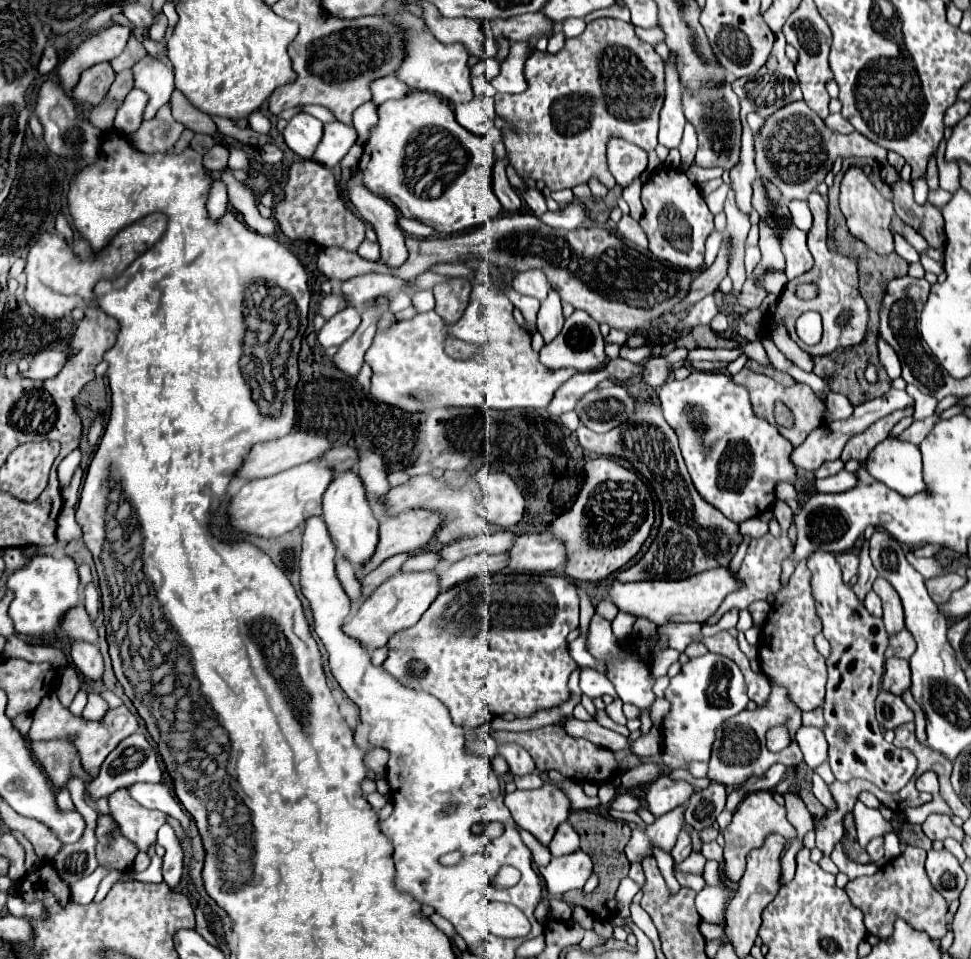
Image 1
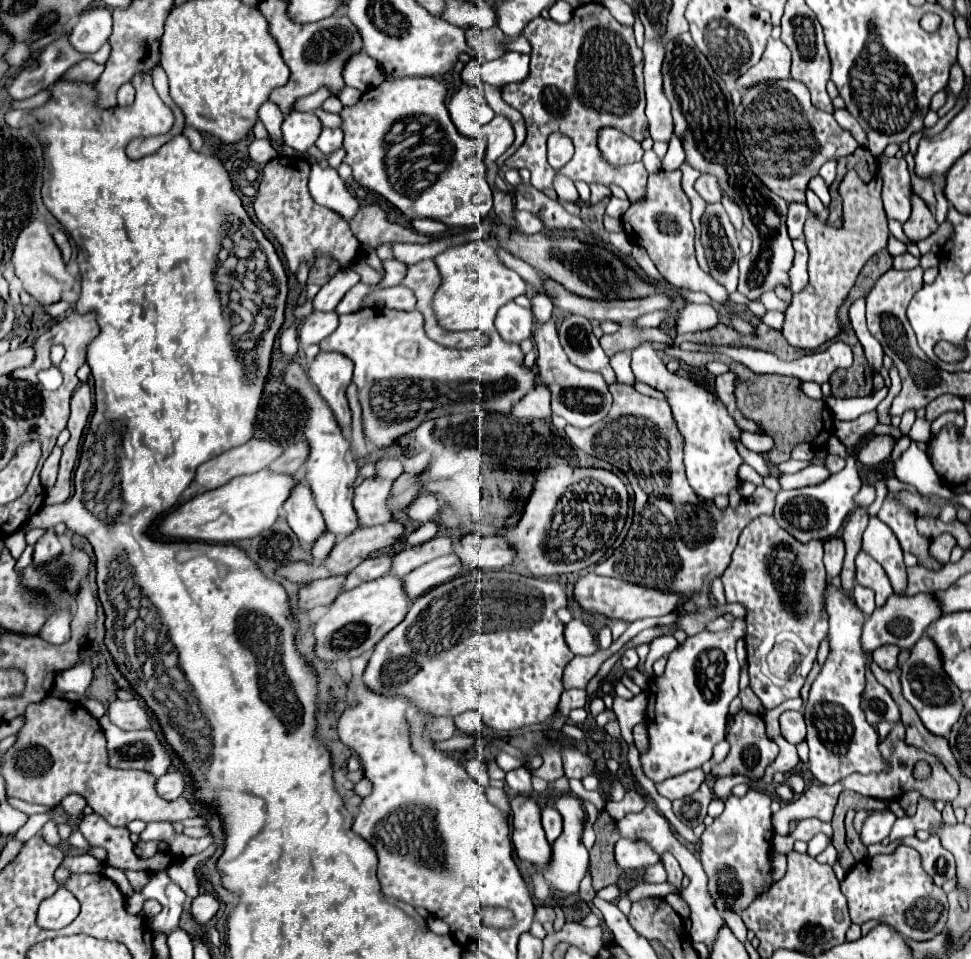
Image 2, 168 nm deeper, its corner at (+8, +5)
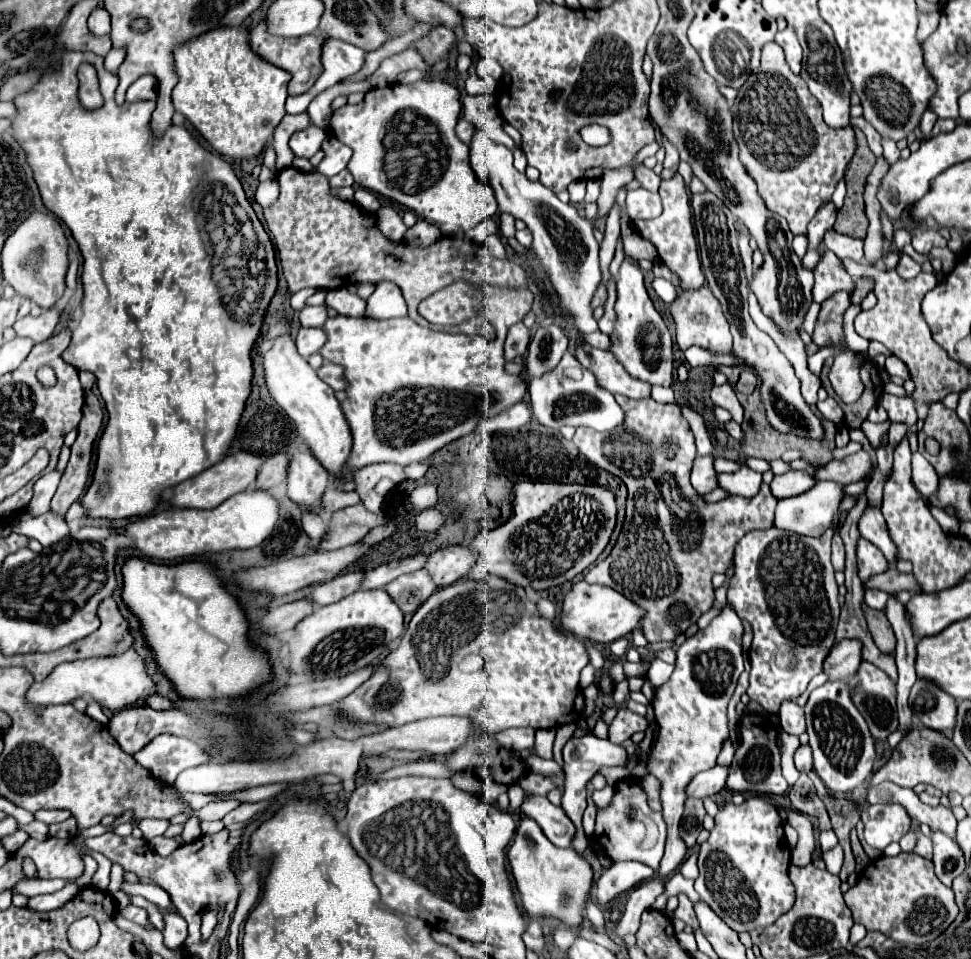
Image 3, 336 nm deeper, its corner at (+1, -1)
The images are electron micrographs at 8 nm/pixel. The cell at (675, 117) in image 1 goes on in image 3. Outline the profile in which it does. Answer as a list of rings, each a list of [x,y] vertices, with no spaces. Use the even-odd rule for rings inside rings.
[[[662,138],[662,146],[664,146],[664,150],[666,150],[664,168],[672,168],[672,166],[676,166],[676,164],[678,164],[678,152],[676,152],[676,148],[674,148],[670,142],[666,142],[666,138]]]

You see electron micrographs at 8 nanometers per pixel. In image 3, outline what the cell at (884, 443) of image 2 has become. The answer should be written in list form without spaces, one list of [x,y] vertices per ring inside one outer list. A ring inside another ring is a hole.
[[[860,450],[842,460],[832,460],[828,464],[824,464],[822,468],[818,468],[814,472],[814,478],[816,480],[832,480],[832,482],[838,482],[844,486],[850,482],[864,480],[870,472],[872,472],[870,456],[864,450]]]

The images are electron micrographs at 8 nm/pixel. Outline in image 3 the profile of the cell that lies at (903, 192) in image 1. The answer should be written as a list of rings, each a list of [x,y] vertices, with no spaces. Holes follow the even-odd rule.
[[[918,226],[918,228],[914,230],[912,246],[914,246],[914,250],[916,250],[918,254],[928,256],[928,254],[930,254],[930,250],[932,250],[934,246],[944,248],[944,246],[946,246],[946,238],[942,238],[942,236],[938,234],[938,230],[934,230],[934,228]]]

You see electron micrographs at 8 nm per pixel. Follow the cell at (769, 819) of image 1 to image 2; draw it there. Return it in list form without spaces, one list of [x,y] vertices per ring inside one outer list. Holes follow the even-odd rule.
[[[749,790],[743,798],[729,796],[725,800],[723,814],[717,816],[701,836],[701,864],[709,876],[709,892],[719,910],[729,908],[733,912],[741,912],[761,892],[767,892],[771,884],[769,850],[773,826],[769,806],[771,798],[761,790]]]

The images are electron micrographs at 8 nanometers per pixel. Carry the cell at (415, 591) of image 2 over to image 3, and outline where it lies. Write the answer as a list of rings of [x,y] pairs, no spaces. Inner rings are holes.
[[[422,570],[418,572],[412,572],[412,574],[406,574],[406,576],[400,576],[396,582],[388,582],[384,586],[384,590],[390,594],[390,598],[398,604],[398,608],[410,616],[416,612],[416,608],[422,606],[422,602],[432,596],[434,590],[438,590],[438,586],[428,580],[430,576]]]

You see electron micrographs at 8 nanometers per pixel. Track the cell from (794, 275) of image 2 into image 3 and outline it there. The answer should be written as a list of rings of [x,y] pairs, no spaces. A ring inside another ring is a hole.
[[[826,250],[814,270],[814,302],[824,302],[826,298],[830,298],[832,294],[846,290],[846,292],[854,292],[854,282],[850,278],[850,274],[842,268],[842,262],[838,260],[838,256],[830,250]]]

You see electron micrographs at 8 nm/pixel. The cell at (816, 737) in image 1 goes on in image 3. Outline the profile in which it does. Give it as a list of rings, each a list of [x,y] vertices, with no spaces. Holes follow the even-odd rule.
[[[792,700],[782,702],[780,712],[778,712],[778,718],[780,718],[780,726],[782,726],[788,734],[800,736],[802,732],[806,732],[804,710],[802,710],[796,702],[792,702]]]

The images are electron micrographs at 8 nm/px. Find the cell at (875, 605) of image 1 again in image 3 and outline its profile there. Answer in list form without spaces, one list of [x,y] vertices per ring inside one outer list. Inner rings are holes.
[[[866,590],[864,594],[864,600],[870,608],[884,608],[886,606],[886,600],[888,600],[888,594],[882,592],[882,590]]]

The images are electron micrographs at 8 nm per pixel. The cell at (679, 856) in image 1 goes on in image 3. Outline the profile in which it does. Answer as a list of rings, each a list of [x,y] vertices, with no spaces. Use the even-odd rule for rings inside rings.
[[[678,894],[678,900],[680,900],[680,904],[678,904],[674,916],[680,918],[680,920],[682,920],[686,926],[690,926],[692,930],[696,930],[696,928],[698,928],[698,920],[696,920],[696,914],[694,914],[694,910],[692,910],[692,902],[688,900],[686,894]]]

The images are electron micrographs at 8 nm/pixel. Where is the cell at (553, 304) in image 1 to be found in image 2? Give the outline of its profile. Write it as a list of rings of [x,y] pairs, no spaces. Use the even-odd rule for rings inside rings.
[[[553,318],[543,324],[535,322],[533,340],[535,340],[535,348],[537,348],[539,378],[541,378],[541,382],[549,384],[551,394],[553,394],[553,400],[551,400],[553,414],[563,416],[571,426],[577,426],[577,428],[589,428],[595,422],[603,420],[613,404],[609,386],[601,374],[579,370],[577,366],[573,366],[567,360],[561,344],[559,344],[559,338],[557,338],[557,322]]]

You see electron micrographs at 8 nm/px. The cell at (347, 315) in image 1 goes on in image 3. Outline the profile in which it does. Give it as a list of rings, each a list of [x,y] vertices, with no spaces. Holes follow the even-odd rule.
[[[300,328],[296,334],[296,350],[302,358],[312,356],[326,342],[326,334],[322,328]]]

